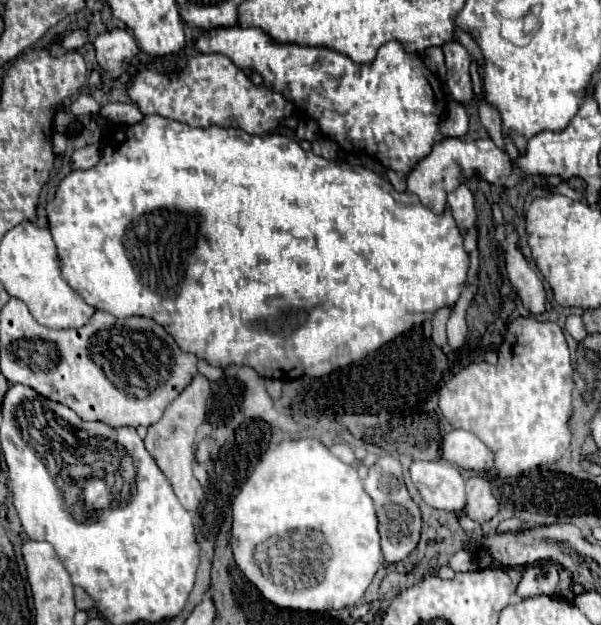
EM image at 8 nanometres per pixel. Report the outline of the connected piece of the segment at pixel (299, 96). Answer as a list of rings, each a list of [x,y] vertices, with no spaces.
[[[260,28],[210,30],[204,32],[194,46],[204,54],[224,54],[242,70],[248,68],[258,72],[270,90],[286,96],[286,100],[296,106],[298,114],[314,120],[320,126],[320,132],[336,142],[342,150],[366,152],[398,174],[410,174],[416,164],[428,156],[434,144],[444,140],[440,134],[440,118],[446,110],[446,94],[442,90],[442,82],[438,78],[430,78],[432,74],[426,70],[424,62],[416,54],[408,54],[396,40],[384,44],[372,64],[362,66],[330,48],[280,44]]]

